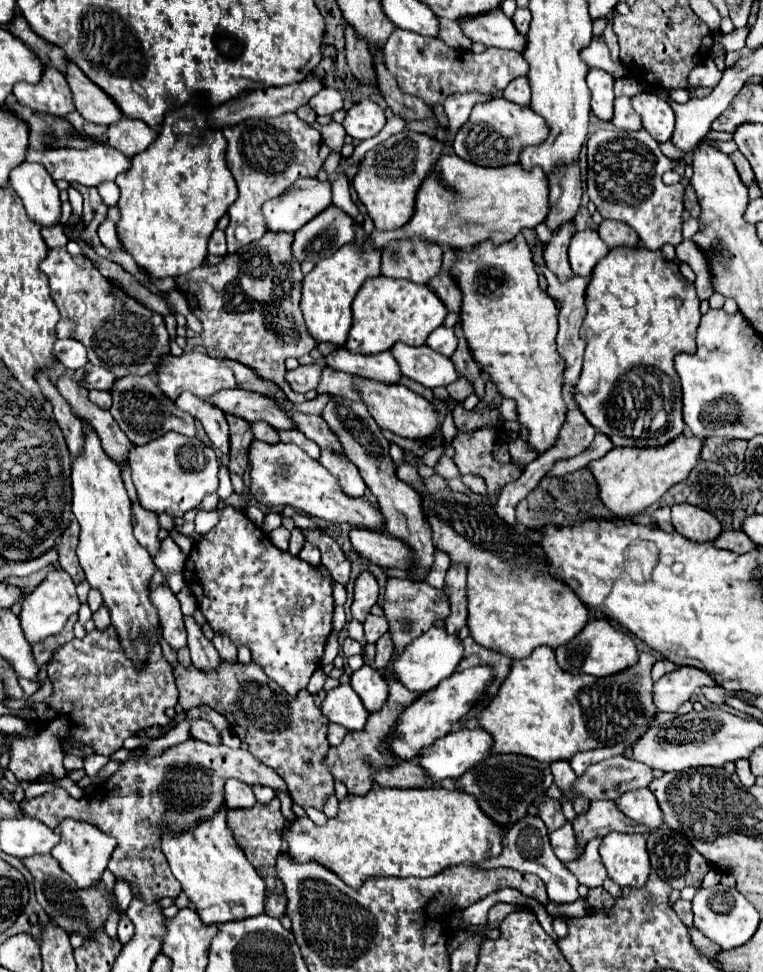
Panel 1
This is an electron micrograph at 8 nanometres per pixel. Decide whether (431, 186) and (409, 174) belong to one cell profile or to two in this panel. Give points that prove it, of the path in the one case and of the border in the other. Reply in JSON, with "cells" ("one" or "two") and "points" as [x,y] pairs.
{"cells":"two","points":[[395,229],[408,224],[408,221],[411,220],[412,213],[415,212],[415,196],[419,186],[434,168],[436,161],[445,153]]}

